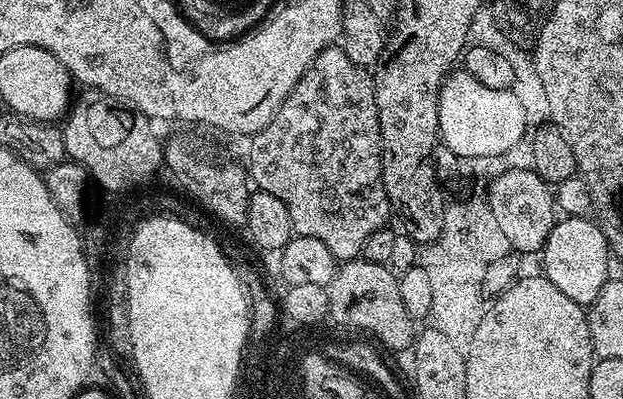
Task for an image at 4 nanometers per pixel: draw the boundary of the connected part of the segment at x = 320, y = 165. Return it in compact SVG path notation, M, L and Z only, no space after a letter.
M330 47L325 49L316 59L313 65L295 83L295 87L287 95L287 155L275 155L273 151L267 151L267 157L247 157L247 177L260 192L267 195L275 195L275 199L287 206L287 212L291 214L294 234L298 237L307 235L310 239L319 239L331 251L331 255L337 257L338 262L344 263L361 257L363 243L367 243L367 235L374 231L386 228L388 217L391 217L387 191L383 187L381 178L381 132L379 131L379 111L375 107L375 91L373 90L373 79L368 68L356 65L347 57L341 47Z

